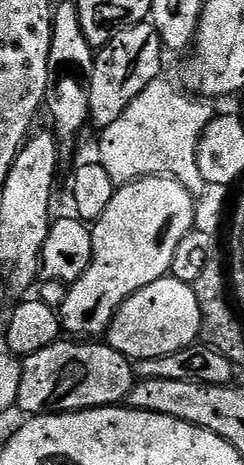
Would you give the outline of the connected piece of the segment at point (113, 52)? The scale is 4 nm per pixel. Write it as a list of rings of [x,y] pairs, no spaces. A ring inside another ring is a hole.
[[[150,22],[135,24],[122,30],[104,48],[96,52],[94,70],[90,78],[90,110],[88,119],[91,127],[103,130],[114,126],[122,114],[126,114],[126,106],[150,86],[161,75],[160,52],[162,45],[158,30]]]

